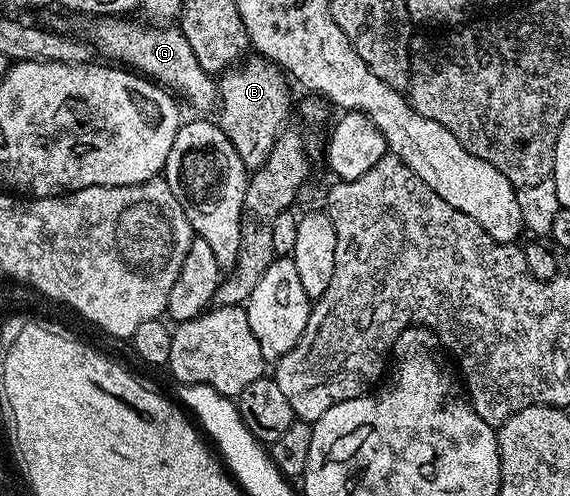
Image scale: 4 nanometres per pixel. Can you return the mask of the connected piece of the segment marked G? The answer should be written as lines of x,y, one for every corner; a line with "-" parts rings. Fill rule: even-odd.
101,18
90,30
88,39
98,53
110,56
110,61
120,62
138,73
157,81
174,93
182,92
193,108
209,108
218,103
219,88
214,77
199,66
195,50
177,26
158,26
153,22
136,24
133,18
-
174,88
174,89
173,89
-
177,91
177,92
176,92

